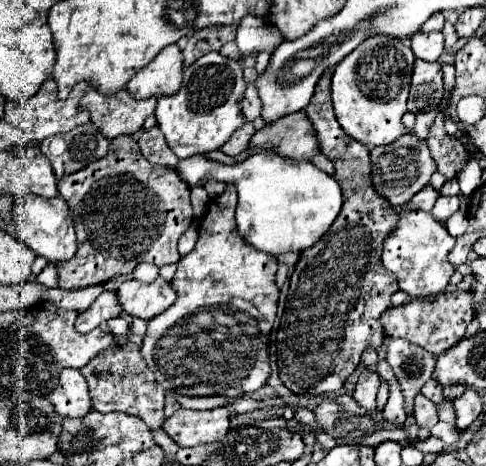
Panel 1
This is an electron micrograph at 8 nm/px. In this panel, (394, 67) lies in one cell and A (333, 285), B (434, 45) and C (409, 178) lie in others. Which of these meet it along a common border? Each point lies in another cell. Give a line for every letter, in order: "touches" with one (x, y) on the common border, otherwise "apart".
A: touches (337, 119)
B: touches (412, 50)
C: touches (391, 143)

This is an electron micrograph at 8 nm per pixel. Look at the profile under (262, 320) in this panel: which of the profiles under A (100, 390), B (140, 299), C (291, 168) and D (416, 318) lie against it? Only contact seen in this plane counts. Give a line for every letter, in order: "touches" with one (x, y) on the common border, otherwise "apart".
A: touches (152, 371)
B: touches (169, 305)
C: touches (237, 227)
D: apart

